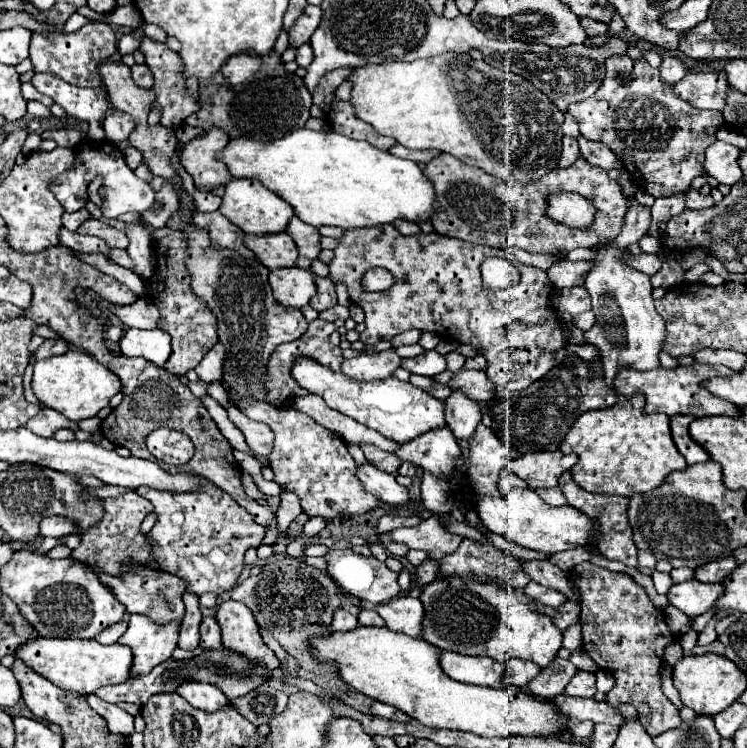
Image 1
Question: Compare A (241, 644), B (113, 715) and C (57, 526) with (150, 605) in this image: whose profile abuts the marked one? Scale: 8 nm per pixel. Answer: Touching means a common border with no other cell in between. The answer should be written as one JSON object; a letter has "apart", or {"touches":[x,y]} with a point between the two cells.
{"A":"apart","B":"apart","C":{"touches":[103,571]}}

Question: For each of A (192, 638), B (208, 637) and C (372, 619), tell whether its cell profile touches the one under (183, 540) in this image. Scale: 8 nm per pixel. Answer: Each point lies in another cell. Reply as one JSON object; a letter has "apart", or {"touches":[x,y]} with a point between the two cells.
{"A":{"touches":[193,592]},"B":"apart","C":"apart"}

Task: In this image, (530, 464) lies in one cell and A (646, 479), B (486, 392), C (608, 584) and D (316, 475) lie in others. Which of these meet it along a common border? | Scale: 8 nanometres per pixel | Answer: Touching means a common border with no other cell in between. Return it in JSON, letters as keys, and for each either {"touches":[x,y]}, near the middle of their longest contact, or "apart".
{"A":{"touches":[570,452]},"B":"apart","C":"apart","D":"apart"}

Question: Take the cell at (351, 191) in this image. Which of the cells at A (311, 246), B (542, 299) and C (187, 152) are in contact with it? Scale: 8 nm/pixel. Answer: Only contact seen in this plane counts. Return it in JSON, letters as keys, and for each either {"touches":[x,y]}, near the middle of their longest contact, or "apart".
{"A":{"touches":[305,221]},"B":{"touches":[368,227]},"C":{"touches":[224,162]}}

